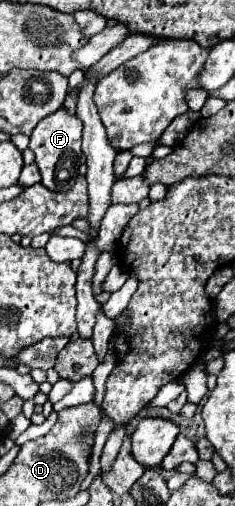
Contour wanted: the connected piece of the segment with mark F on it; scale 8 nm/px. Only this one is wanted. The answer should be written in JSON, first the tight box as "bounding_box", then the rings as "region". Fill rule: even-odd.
{"bounding_box":[29,109,81,191],"region":[[[57,109],[55,113],[47,115],[39,125],[33,129],[31,145],[29,149],[35,153],[35,163],[41,171],[41,183],[51,191],[67,191],[75,185],[75,179],[79,175],[77,167],[81,161],[81,119],[71,115],[67,109]]]}

